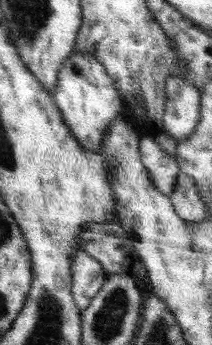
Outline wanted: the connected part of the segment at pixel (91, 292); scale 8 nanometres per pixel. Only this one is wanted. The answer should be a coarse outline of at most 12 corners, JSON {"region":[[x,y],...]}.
{"region":[[75,251],[73,298],[85,311],[106,282],[102,264]]}

